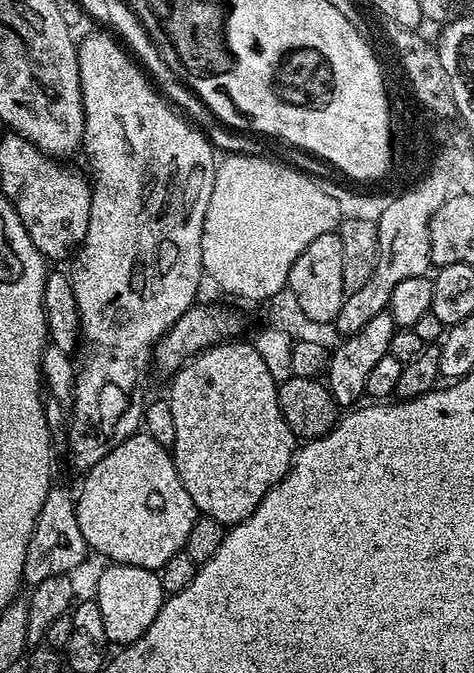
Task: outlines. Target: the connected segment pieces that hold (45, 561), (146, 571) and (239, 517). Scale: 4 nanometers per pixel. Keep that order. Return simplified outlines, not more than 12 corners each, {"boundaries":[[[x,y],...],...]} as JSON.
{"boundaries":[[[54,486],[26,548],[23,583],[71,575],[88,544]],[[109,563],[96,580],[112,646],[140,640],[166,593],[159,571]],[[254,343],[176,369],[172,461],[200,516],[242,523],[298,438]]]}

